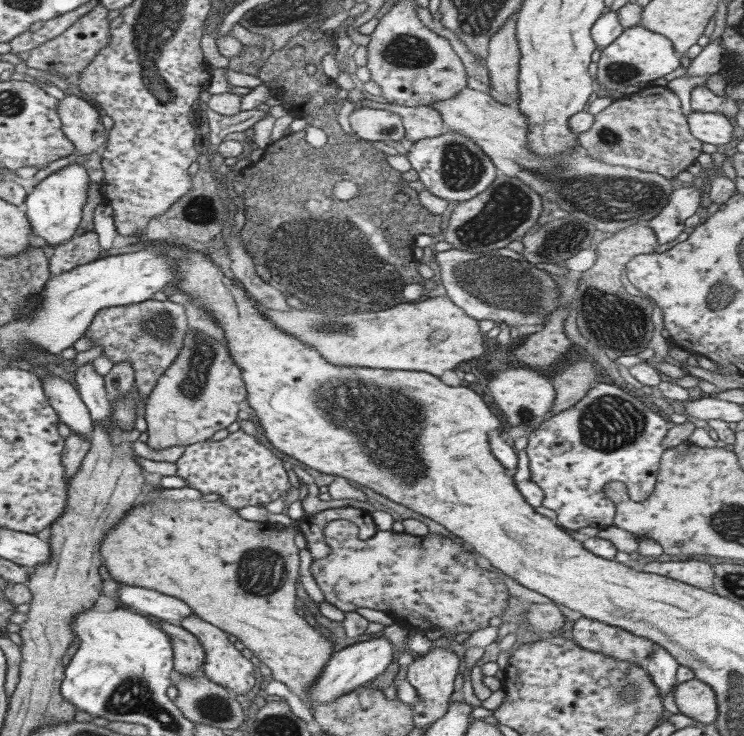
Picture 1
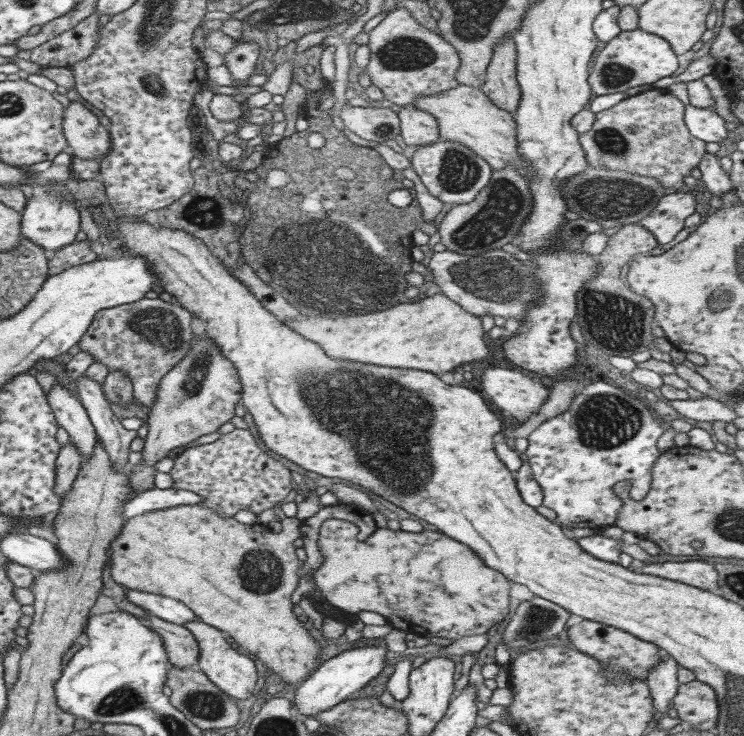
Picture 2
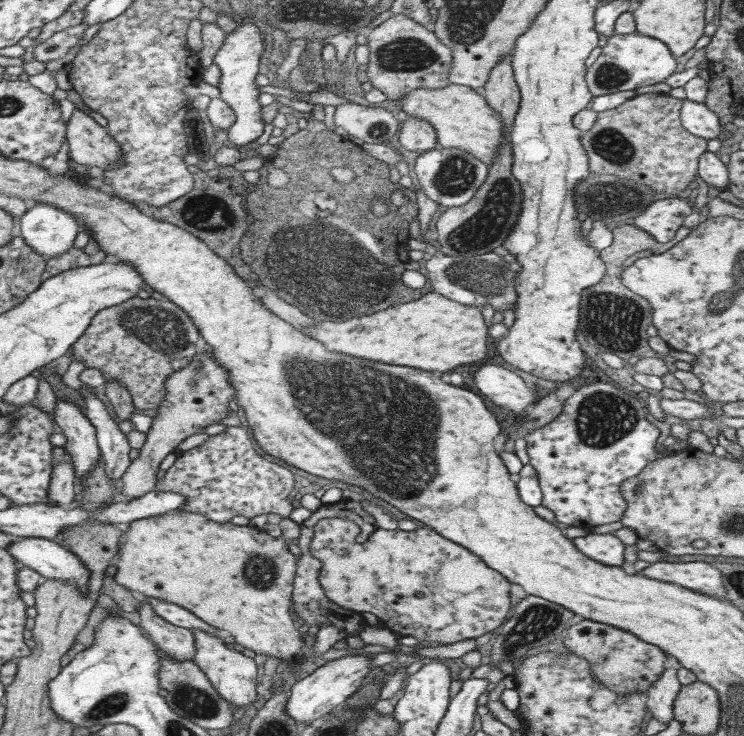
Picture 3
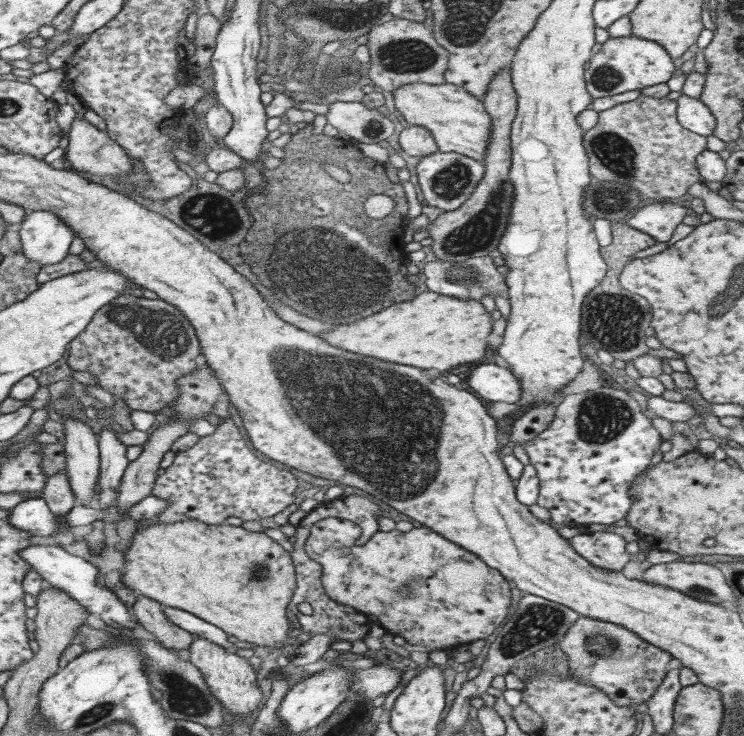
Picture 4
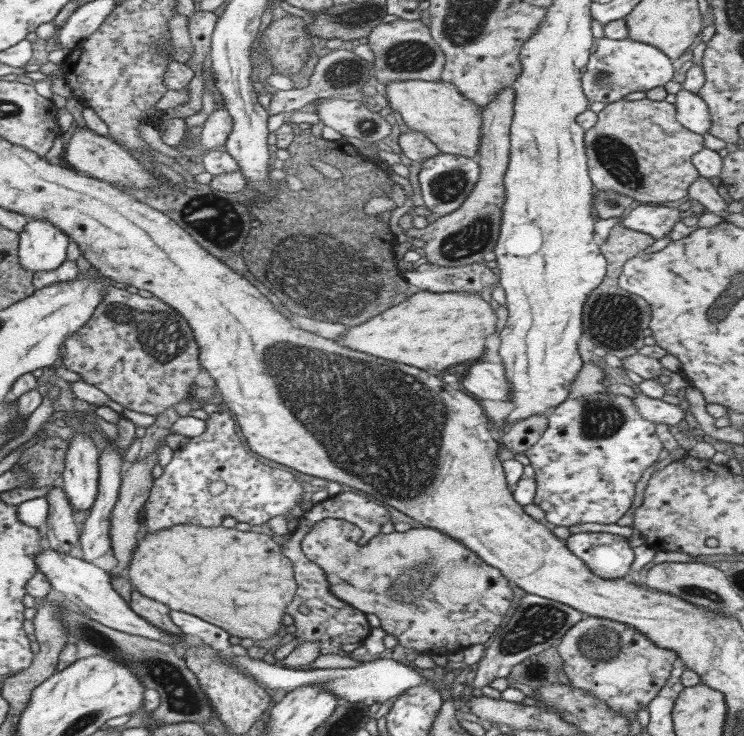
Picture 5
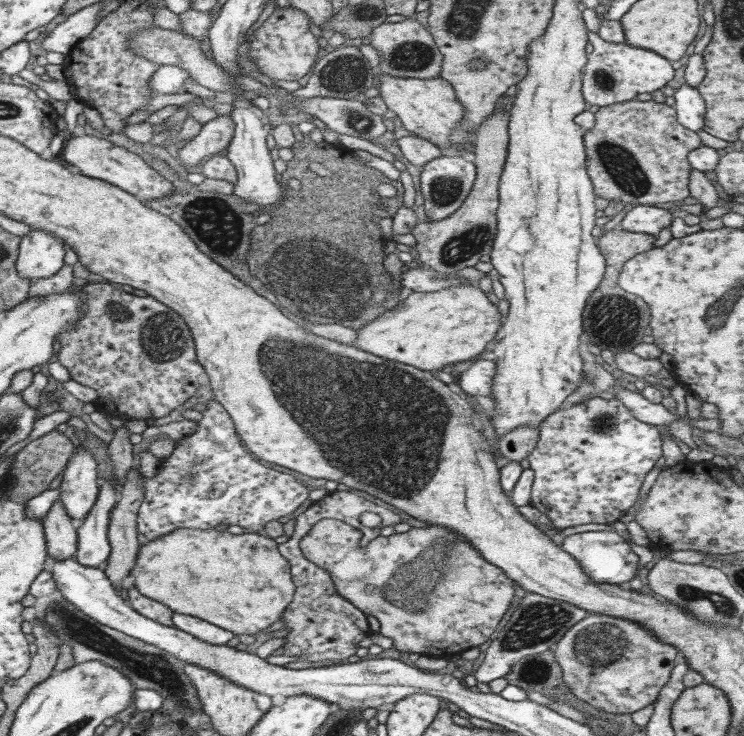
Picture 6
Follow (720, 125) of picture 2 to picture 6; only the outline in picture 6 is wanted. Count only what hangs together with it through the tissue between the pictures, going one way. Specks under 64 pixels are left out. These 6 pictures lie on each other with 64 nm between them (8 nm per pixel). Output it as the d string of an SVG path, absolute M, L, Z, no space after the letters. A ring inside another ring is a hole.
M682 84L673 98L671 103L676 109L678 122L694 132L700 132L704 129L706 122L706 103L700 96L696 88L690 84Z

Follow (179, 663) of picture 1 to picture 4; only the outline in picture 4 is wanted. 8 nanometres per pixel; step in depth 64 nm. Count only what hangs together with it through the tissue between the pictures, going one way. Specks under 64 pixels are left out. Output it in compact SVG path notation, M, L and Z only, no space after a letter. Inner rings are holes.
M136 594L132 606L141 630L156 642L170 650L188 650L192 644L192 634L170 622L164 614L164 605L151 598Z

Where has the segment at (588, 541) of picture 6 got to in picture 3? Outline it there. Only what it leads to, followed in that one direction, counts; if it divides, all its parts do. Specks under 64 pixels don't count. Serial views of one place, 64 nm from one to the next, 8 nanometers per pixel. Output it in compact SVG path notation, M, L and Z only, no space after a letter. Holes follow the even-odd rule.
M591 531L588 535L573 538L574 544L584 555L610 566L624 564L625 544L617 534L597 534Z

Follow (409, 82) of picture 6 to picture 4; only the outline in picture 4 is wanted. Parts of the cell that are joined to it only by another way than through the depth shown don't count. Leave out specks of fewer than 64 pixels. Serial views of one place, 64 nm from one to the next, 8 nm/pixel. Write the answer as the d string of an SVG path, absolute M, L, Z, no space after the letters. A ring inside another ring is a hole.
M404 84L394 90L396 109L408 124L420 125L432 133L437 148L442 152L458 152L478 162L484 162L490 144L492 117L481 100L455 84Z

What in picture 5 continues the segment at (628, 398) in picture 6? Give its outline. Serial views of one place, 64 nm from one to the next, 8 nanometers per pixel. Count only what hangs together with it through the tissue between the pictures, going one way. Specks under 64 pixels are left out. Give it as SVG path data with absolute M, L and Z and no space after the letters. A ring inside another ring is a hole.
M644 393L636 394L632 397L634 405L638 407L640 415L644 419L656 423L664 423L667 425L679 425L683 423L686 413L682 411L679 405L669 404L662 399L653 399Z

